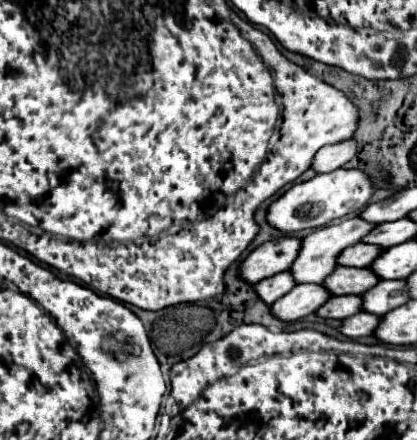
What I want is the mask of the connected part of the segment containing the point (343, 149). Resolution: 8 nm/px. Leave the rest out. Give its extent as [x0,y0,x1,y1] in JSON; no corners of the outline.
[310,139,356,175]

